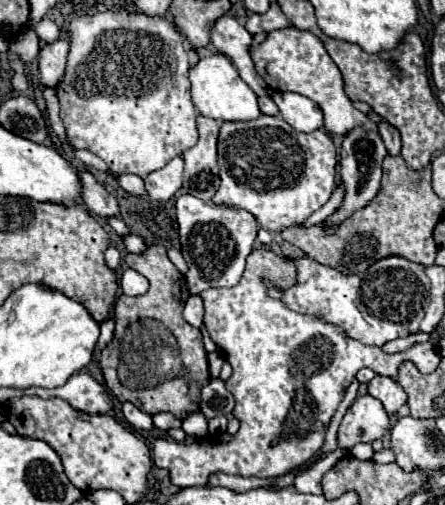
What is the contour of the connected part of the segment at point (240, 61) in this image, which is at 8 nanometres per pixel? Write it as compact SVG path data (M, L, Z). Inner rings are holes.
M232 16L218 18L218 22L212 28L212 44L220 54L232 60L238 74L254 88L254 92L258 92L258 96L270 96L266 82L256 76L254 62L248 52L252 44L252 34L248 34L248 30L240 26L236 18Z

